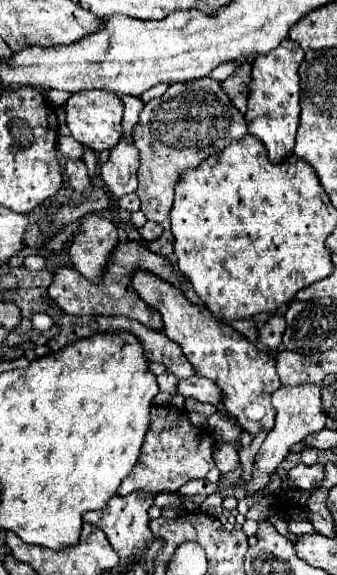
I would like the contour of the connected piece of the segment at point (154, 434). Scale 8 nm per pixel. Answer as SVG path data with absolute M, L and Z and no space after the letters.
M152 405L150 407L150 429L146 431L146 441L142 443L142 453L132 469L132 473L122 481L118 493L128 495L132 491L148 493L176 493L184 483L192 479L204 479L206 473L214 467L212 459L214 437L208 431L196 429L186 411L172 405Z

